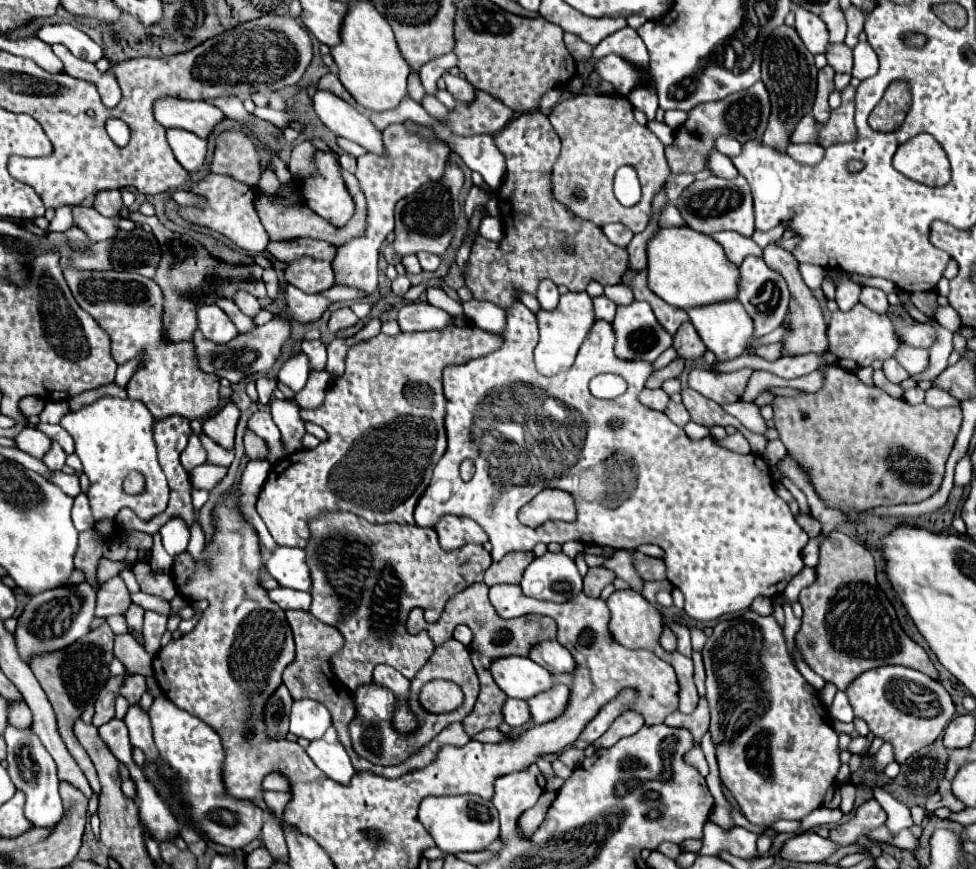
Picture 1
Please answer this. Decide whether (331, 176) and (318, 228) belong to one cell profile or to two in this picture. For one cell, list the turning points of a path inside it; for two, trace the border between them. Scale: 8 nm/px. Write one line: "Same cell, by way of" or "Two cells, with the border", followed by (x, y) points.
Two cells, with the border (303, 204), (307, 205), (312, 211), (315, 211), (321, 218), (333, 224), (333, 226), (346, 226), (353, 219), (356, 204), (347, 189), (342, 169)

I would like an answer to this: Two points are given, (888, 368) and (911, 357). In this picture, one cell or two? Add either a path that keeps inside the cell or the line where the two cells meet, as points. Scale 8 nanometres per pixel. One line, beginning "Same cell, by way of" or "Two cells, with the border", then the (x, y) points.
Two cells, with the border (895, 357), (897, 359), (897, 362), (903, 368), (905, 368), (905, 370), (910, 374), (910, 377)

